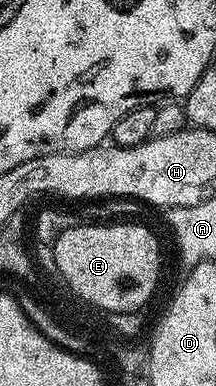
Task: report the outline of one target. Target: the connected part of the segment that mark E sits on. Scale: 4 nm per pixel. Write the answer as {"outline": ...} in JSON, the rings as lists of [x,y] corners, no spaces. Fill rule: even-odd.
{"outline":[[[75,223],[72,224],[69,231],[65,231],[65,235],[57,238],[53,248],[62,283],[75,285],[75,290],[78,293],[85,294],[85,297],[91,301],[99,301],[103,307],[108,309],[124,309],[126,313],[142,310],[142,305],[154,295],[155,288],[159,285],[159,245],[157,242],[151,241],[151,233],[143,225],[79,225],[79,223]]]}

